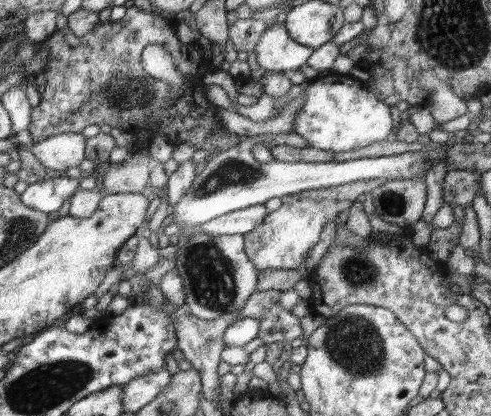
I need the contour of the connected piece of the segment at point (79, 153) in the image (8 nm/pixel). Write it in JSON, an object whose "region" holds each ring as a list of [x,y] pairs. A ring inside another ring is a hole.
{"region":[[[68,132],[56,134],[34,143],[30,149],[34,156],[42,163],[42,166],[51,170],[66,170],[80,166],[86,158],[86,140],[82,132]]]}

